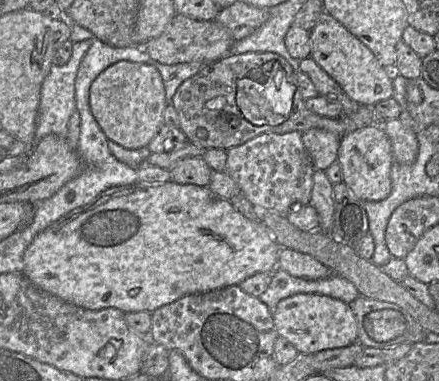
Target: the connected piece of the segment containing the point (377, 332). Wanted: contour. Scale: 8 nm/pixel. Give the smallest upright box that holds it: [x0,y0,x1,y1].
[363,310,407,342]

